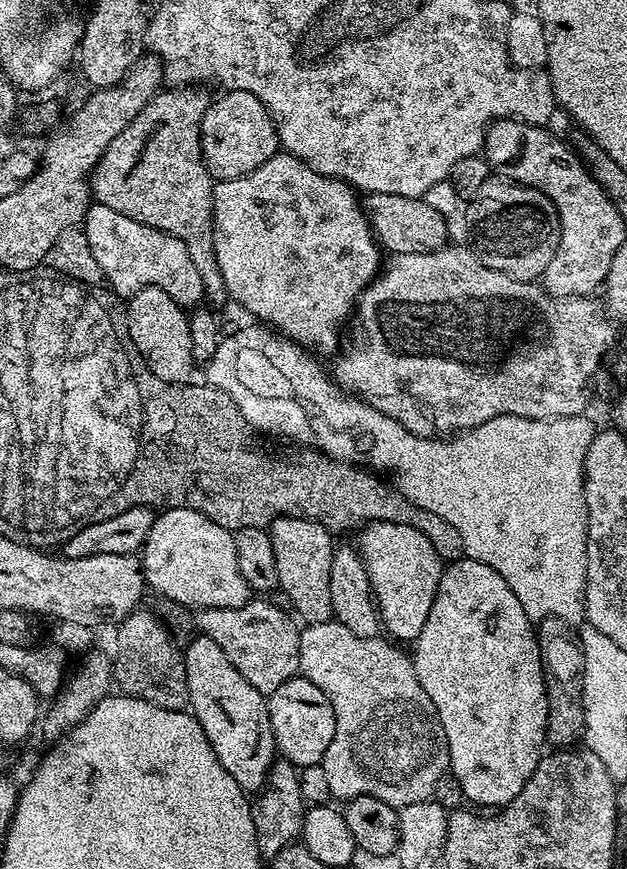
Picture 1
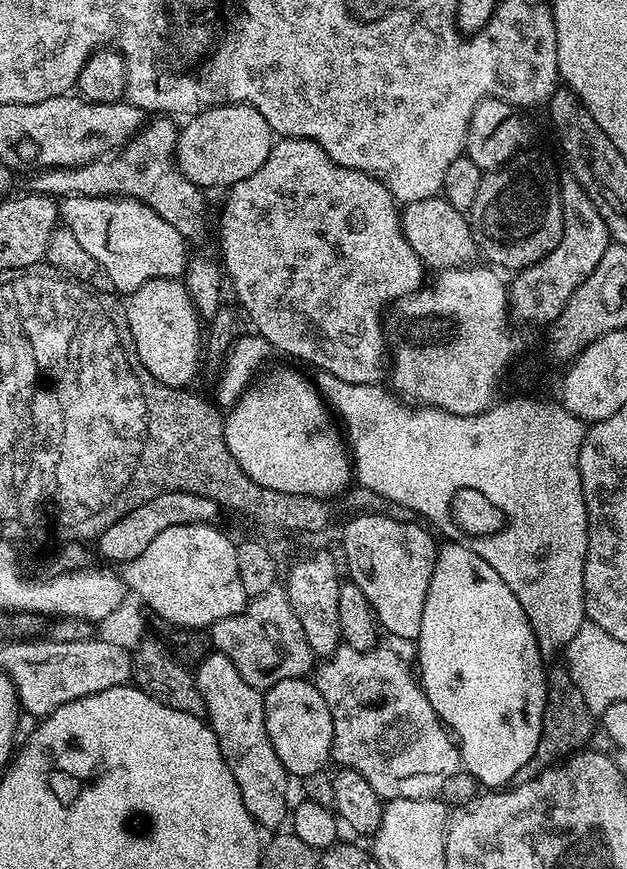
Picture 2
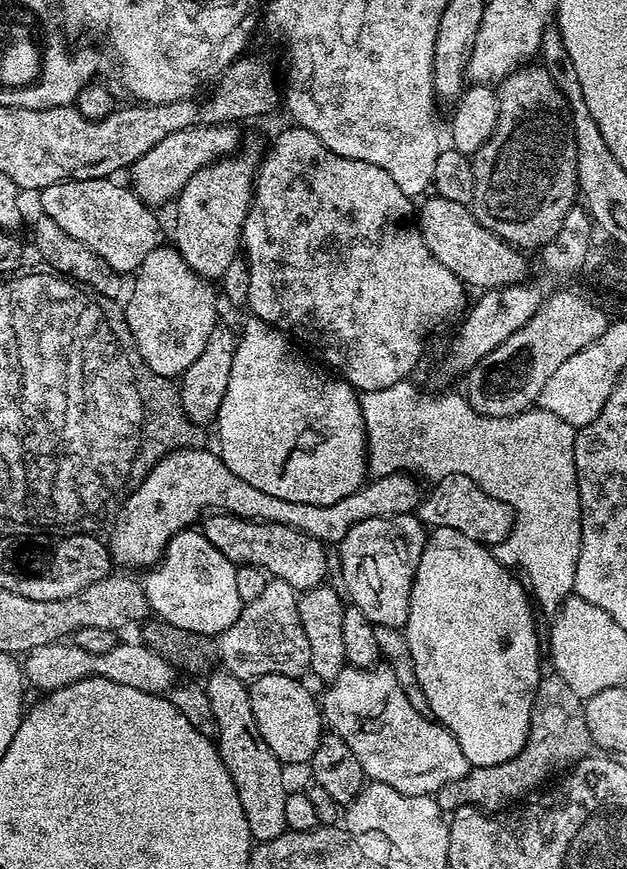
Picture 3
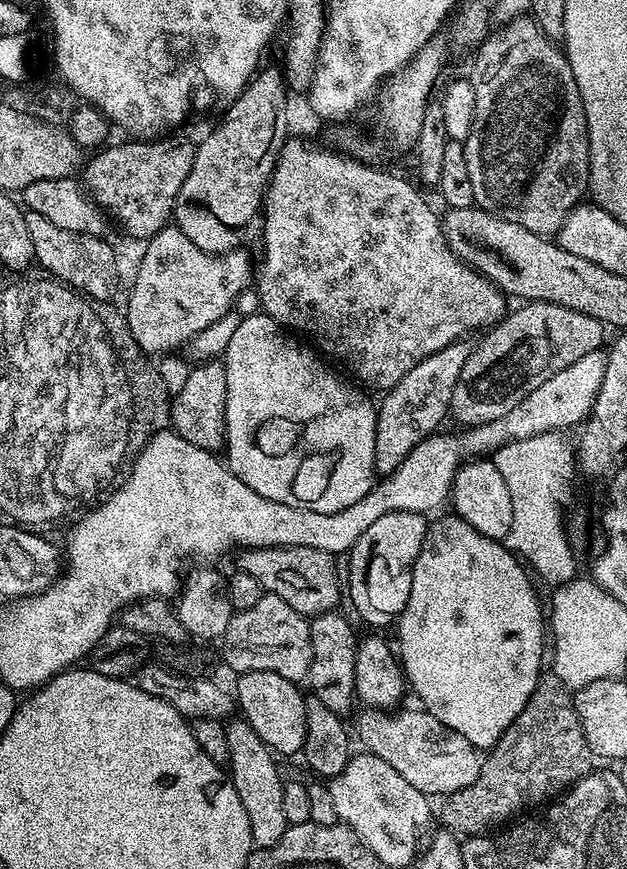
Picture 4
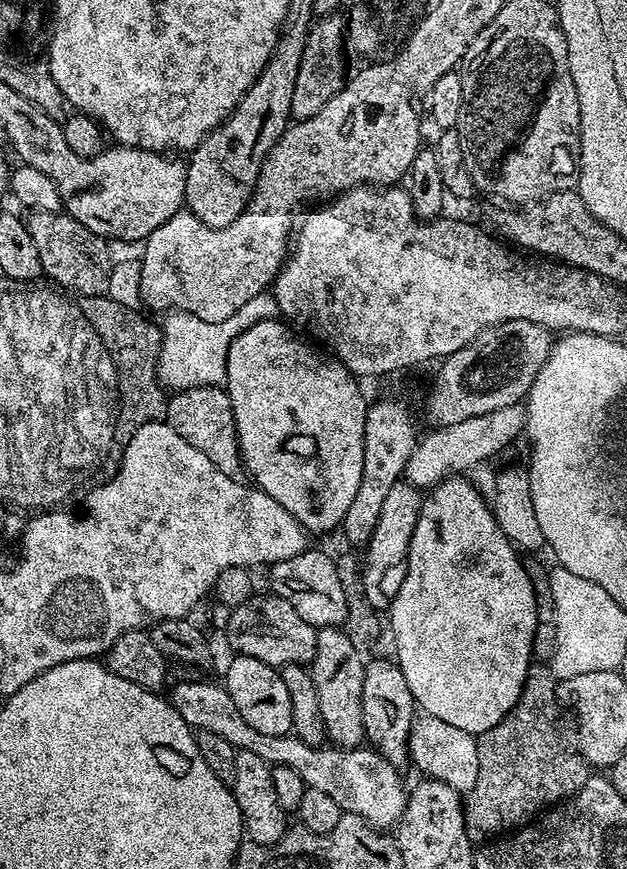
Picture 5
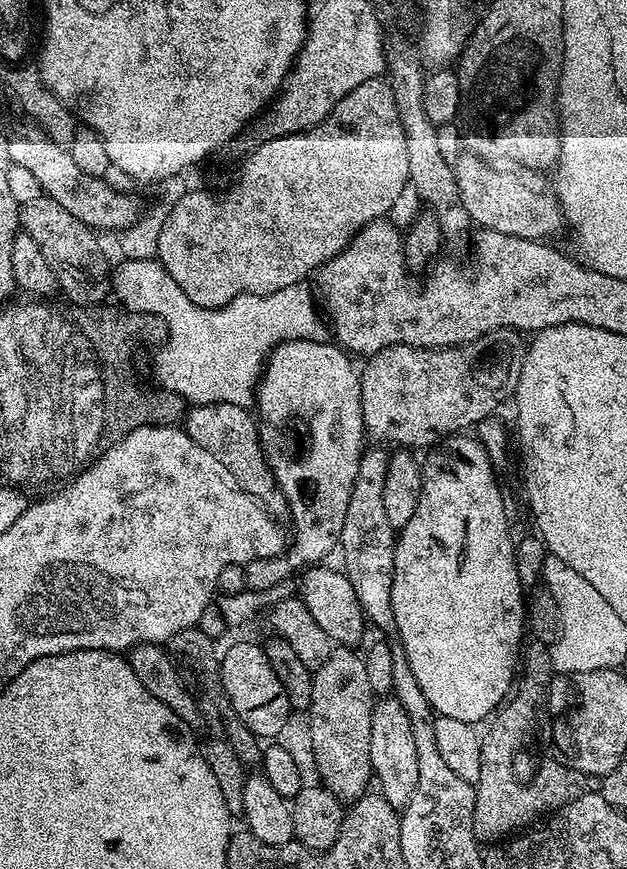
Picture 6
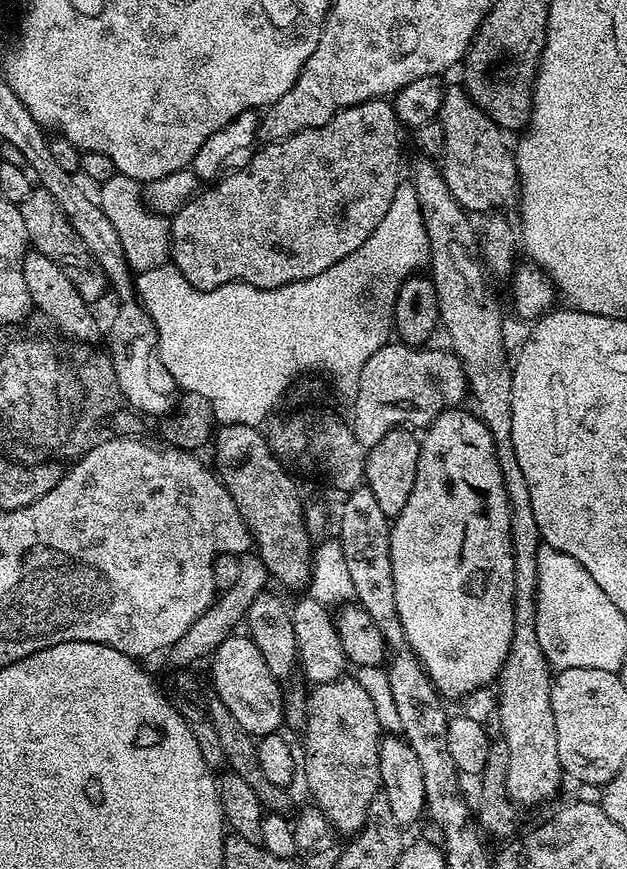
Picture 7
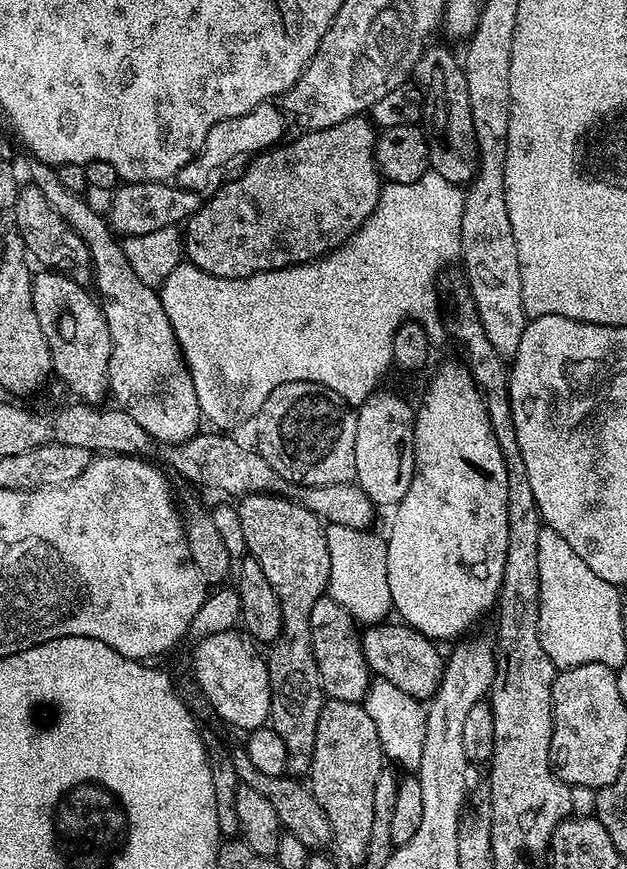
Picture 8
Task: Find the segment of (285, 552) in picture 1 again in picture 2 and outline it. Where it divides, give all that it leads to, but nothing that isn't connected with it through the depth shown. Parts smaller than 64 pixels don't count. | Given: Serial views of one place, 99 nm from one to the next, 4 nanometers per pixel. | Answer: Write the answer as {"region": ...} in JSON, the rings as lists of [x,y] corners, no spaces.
{"region":[[[312,552],[309,556],[300,556],[288,568],[286,591],[290,606],[294,606],[294,614],[298,622],[302,622],[302,630],[306,630],[306,642],[310,642],[313,657],[331,657],[341,647],[338,626],[338,590],[341,583],[341,569],[340,572],[336,569],[336,560],[328,552]]]}

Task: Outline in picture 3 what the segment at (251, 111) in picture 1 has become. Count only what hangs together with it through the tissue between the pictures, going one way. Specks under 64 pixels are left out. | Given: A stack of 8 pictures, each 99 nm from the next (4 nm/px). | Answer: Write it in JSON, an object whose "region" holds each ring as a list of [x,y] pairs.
{"region":[[[205,124],[166,134],[158,146],[146,150],[146,154],[142,154],[142,158],[138,158],[138,162],[127,169],[126,176],[132,179],[130,191],[140,199],[141,204],[149,206],[164,204],[167,200],[168,203],[175,201],[182,186],[194,178],[199,168],[204,168],[237,147],[236,139],[240,136],[238,129],[236,124]]]}

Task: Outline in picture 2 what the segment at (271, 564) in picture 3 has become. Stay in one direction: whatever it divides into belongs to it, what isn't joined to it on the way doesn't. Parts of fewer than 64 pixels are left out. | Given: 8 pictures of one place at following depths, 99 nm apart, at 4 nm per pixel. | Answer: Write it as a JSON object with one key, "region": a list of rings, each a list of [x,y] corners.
{"region":[[[163,492],[150,498],[150,502],[142,502],[142,506],[130,510],[130,514],[118,518],[118,522],[106,526],[106,530],[102,530],[102,534],[95,537],[94,545],[96,544],[97,550],[106,559],[113,560],[113,562],[108,562],[116,566],[123,566],[128,560],[138,558],[146,546],[149,546],[150,542],[153,542],[154,538],[167,527],[182,526],[194,522],[212,524],[218,521],[216,519],[220,515],[222,515],[220,505],[202,494],[197,492]]]}

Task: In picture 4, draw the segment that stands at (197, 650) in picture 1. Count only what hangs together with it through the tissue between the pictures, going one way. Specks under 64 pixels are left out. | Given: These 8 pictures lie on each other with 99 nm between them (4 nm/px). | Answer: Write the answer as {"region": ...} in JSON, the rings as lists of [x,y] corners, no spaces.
{"region":[[[232,718],[226,724],[226,746],[230,757],[230,779],[242,806],[246,809],[246,818],[250,818],[250,834],[256,848],[269,848],[286,834],[289,824],[282,811],[282,790],[284,780],[276,769],[277,757],[272,749],[254,734],[254,730],[242,718]]]}

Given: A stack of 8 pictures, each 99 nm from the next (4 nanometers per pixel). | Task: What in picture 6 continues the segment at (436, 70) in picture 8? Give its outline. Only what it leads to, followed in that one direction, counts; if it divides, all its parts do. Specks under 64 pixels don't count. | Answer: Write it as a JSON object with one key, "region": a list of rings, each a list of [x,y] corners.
{"region":[[[475,154],[461,155],[454,164],[458,194],[473,225],[498,230],[498,234],[514,234],[514,238],[547,241],[565,223],[564,212],[555,187],[543,171],[519,166],[493,166]]]}

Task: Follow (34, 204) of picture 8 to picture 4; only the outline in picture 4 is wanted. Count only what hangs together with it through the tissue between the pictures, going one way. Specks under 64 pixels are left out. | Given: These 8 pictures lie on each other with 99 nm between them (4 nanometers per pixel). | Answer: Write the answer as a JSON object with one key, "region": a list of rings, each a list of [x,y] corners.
{"region":[[[28,212],[26,230],[30,230],[30,242],[34,242],[34,260],[41,269],[60,273],[68,287],[92,300],[111,301],[116,292],[116,279],[120,272],[116,269],[116,252],[107,244],[107,239],[91,236],[85,232],[64,230],[42,218],[42,214]]]}

